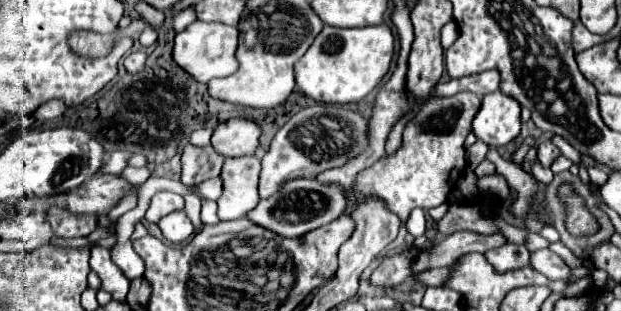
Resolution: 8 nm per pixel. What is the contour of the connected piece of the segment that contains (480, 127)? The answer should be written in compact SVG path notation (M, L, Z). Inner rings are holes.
M501 91L483 97L481 109L473 119L473 133L489 147L501 147L513 141L521 131L521 107Z

